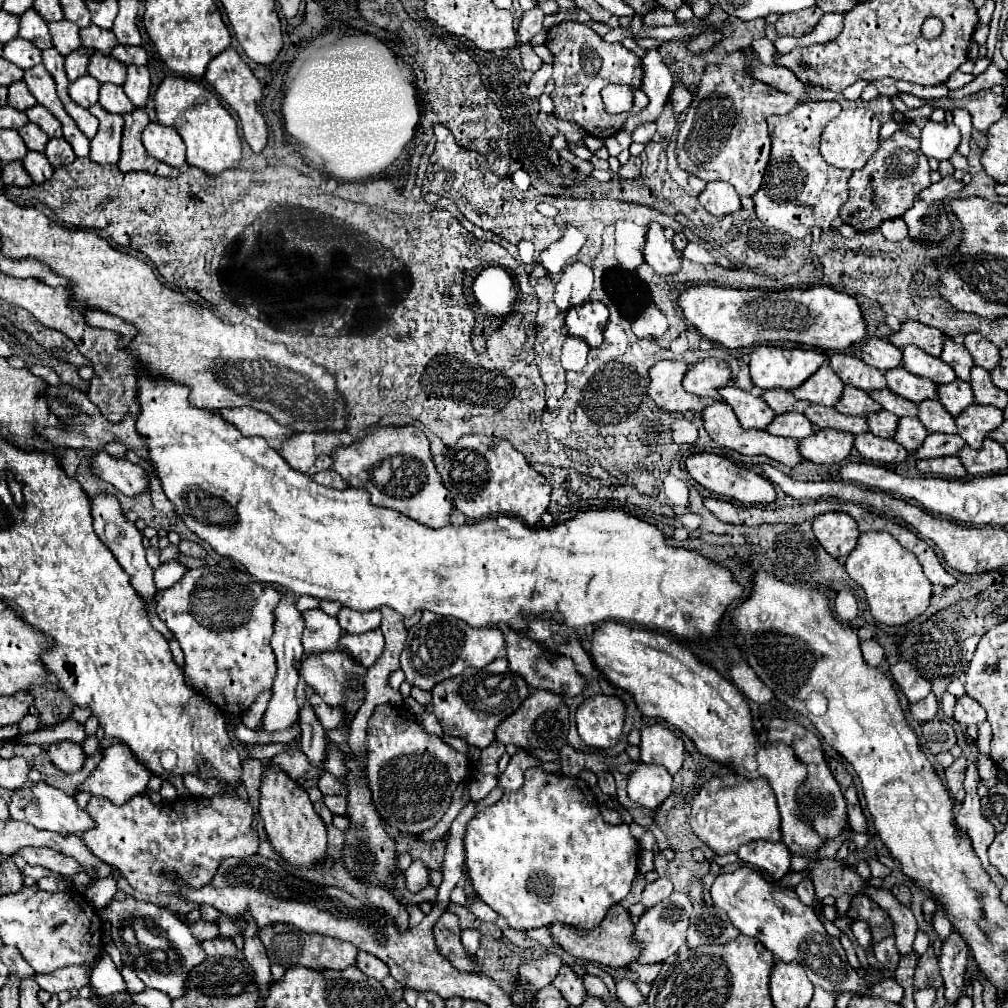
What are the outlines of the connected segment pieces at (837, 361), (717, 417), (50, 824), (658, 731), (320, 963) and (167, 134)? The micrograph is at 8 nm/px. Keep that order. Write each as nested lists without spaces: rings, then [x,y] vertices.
[[[835,353],[829,357],[831,369],[841,377],[845,385],[859,387],[863,391],[875,391],[875,389],[885,389],[885,373],[867,365],[855,355],[845,355],[845,353]]]
[[[715,401],[713,405],[709,405],[703,411],[703,421],[705,421],[705,429],[709,433],[709,437],[713,441],[717,441],[719,445],[727,447],[727,449],[735,449],[741,455],[767,455],[769,459],[775,459],[787,467],[795,467],[803,461],[801,453],[799,453],[799,441],[793,439],[785,439],[785,437],[775,437],[767,431],[755,431],[755,429],[743,429],[733,413],[733,409],[727,403],[719,403]]]
[[[39,781],[39,783],[33,783],[29,787],[21,787],[13,793],[13,799],[9,803],[9,813],[15,821],[25,821],[25,823],[31,823],[35,825],[37,829],[45,829],[45,831],[55,831],[63,837],[67,835],[77,835],[81,837],[85,831],[93,829],[95,827],[95,821],[91,819],[91,815],[83,809],[79,809],[75,797],[69,797],[65,795],[63,791]]]
[[[659,723],[641,727],[639,749],[643,763],[663,765],[671,775],[675,775],[683,765],[683,755],[685,755],[683,741]]]
[[[279,923],[279,925],[267,925],[267,927],[261,927],[259,929],[259,937],[267,949],[267,957],[269,961],[275,965],[283,965],[285,969],[287,967],[295,967],[295,965],[301,965],[301,967],[307,967],[307,969],[347,969],[347,967],[355,967],[357,965],[357,953],[359,949],[355,949],[355,945],[349,945],[345,941],[337,941],[333,937],[321,937],[321,935],[307,935],[307,933],[301,933],[297,927],[293,925],[285,925],[285,923]]]
[[[149,123],[141,137],[145,149],[151,157],[171,165],[181,167],[185,165],[185,143],[173,127],[165,127],[161,123]]]

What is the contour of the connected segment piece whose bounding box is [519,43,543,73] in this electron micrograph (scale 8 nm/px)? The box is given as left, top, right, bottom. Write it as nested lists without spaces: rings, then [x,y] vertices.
[[[523,43],[519,47],[521,59],[523,59],[523,67],[527,69],[527,71],[531,71],[531,73],[535,73],[535,71],[539,71],[541,69],[541,59],[535,55],[535,51],[531,49],[531,45],[529,43]]]

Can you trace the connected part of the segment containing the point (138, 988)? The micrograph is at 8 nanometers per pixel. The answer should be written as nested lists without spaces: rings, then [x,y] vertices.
[[[123,965],[123,969],[121,971],[123,978],[127,983],[127,991],[129,994],[137,994],[143,991],[145,988],[144,983],[138,978],[135,974],[135,971],[131,969],[131,967],[127,965]]]

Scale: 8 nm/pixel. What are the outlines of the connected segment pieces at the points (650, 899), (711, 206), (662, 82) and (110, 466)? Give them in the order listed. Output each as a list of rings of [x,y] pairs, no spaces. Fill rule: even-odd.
[[[657,879],[653,883],[647,883],[645,891],[643,891],[643,899],[641,903],[645,907],[653,907],[657,903],[661,903],[663,899],[667,899],[673,893],[673,883],[671,879]]]
[[[721,181],[707,183],[707,187],[699,195],[699,203],[711,215],[717,215],[717,217],[729,215],[729,213],[733,213],[733,211],[737,211],[741,207],[737,191],[729,183],[721,183]]]
[[[649,49],[643,59],[643,85],[641,87],[651,103],[639,115],[629,117],[625,121],[623,129],[629,133],[637,127],[639,121],[653,121],[661,115],[661,111],[667,103],[669,91],[673,87],[673,77],[671,77],[669,69],[665,67],[665,63],[661,61],[661,55],[657,53],[657,49]]]
[[[105,449],[93,453],[91,471],[93,475],[111,483],[115,489],[119,489],[123,495],[129,495],[129,497],[143,493],[149,483],[149,479],[145,477],[145,471],[139,465],[127,459],[111,457]]]

